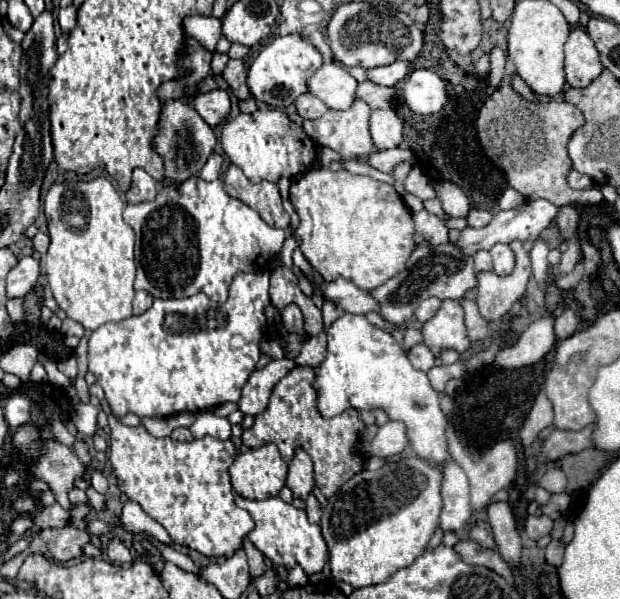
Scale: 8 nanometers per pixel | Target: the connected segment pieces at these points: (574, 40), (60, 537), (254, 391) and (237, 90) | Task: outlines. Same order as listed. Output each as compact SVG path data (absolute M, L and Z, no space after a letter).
M573 28L565 42L565 78L573 88L589 86L603 66L597 54L597 48L589 34L581 28Z
M67 524L65 528L51 528L51 530L41 530L27 550L27 554L43 554L49 560L57 562L67 562L71 558L77 558L83 554L83 546L91 540L91 534L87 530L81 530L73 524Z
M281 358L281 360L271 360L263 370L255 370L249 376L247 384L243 386L243 394L241 394L241 400L239 400L239 410L243 414L251 414L251 416L261 414L267 408L273 386L293 368L295 368L293 360Z
M229 60L227 68L223 70L223 80L229 84L231 94L239 102L251 98L251 92L249 92L247 82L245 82L245 66L243 66L243 60Z

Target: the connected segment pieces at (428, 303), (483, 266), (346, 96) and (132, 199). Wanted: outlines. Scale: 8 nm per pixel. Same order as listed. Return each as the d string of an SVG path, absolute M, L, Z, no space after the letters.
M427 298L427 300L423 300L423 302L419 304L419 308L415 310L415 318L417 318L419 322L427 322L427 320L439 310L439 306L441 306L441 300L439 300L439 298Z
M481 250L481 252L475 252L473 254L473 266L477 272L483 272L483 270L491 270L493 264L491 264L491 254L487 250Z
M323 62L323 66L309 78L307 88L335 110L347 110L357 96L357 80L333 62Z
M135 168L133 170L133 182L131 188L127 190L127 202L129 204L139 204L139 202L149 202L157 194L157 180L151 178L145 170Z

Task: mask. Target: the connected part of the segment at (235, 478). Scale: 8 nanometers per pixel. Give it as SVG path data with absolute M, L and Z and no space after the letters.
M263 444L235 458L229 468L233 490L251 500L277 496L285 486L287 464L275 444Z

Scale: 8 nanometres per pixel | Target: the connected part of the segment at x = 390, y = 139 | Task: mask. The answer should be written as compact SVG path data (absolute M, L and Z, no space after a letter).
M373 110L369 120L369 130L373 144L379 150L395 148L403 138L403 122L395 114L395 110Z

